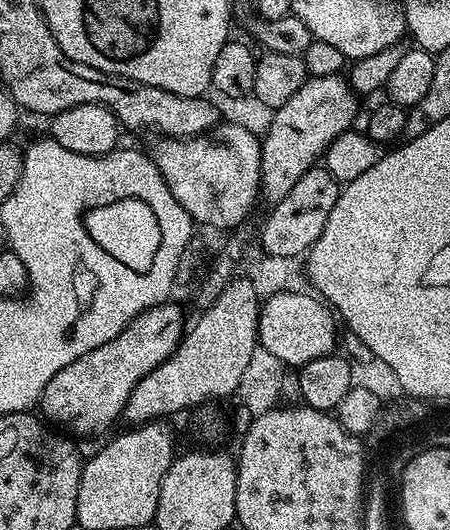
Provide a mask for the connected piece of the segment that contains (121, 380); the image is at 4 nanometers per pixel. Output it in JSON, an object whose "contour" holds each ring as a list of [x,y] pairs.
{"contour":[[[166,301],[139,313],[119,337],[107,341],[107,345],[99,345],[99,349],[91,349],[91,353],[83,353],[83,357],[71,361],[67,369],[59,369],[59,373],[47,381],[47,389],[43,389],[40,414],[50,424],[66,427],[61,428],[66,432],[74,431],[69,432],[74,436],[97,435],[116,419],[120,420],[135,385],[139,385],[151,369],[171,357],[187,330],[185,311],[173,302]]]}

